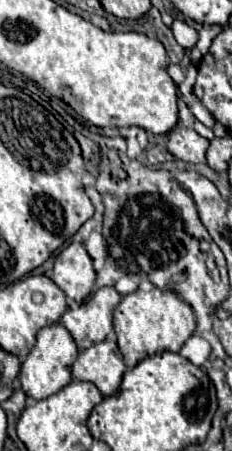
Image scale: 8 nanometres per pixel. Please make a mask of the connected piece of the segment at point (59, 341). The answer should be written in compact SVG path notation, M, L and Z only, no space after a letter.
M57 322L57 324L41 328L37 332L35 348L29 352L29 356L21 364L19 380L21 380L23 392L35 400L43 400L43 398L59 392L63 386L67 386L71 382L71 364L75 362L75 358L77 358L77 344L63 324Z

